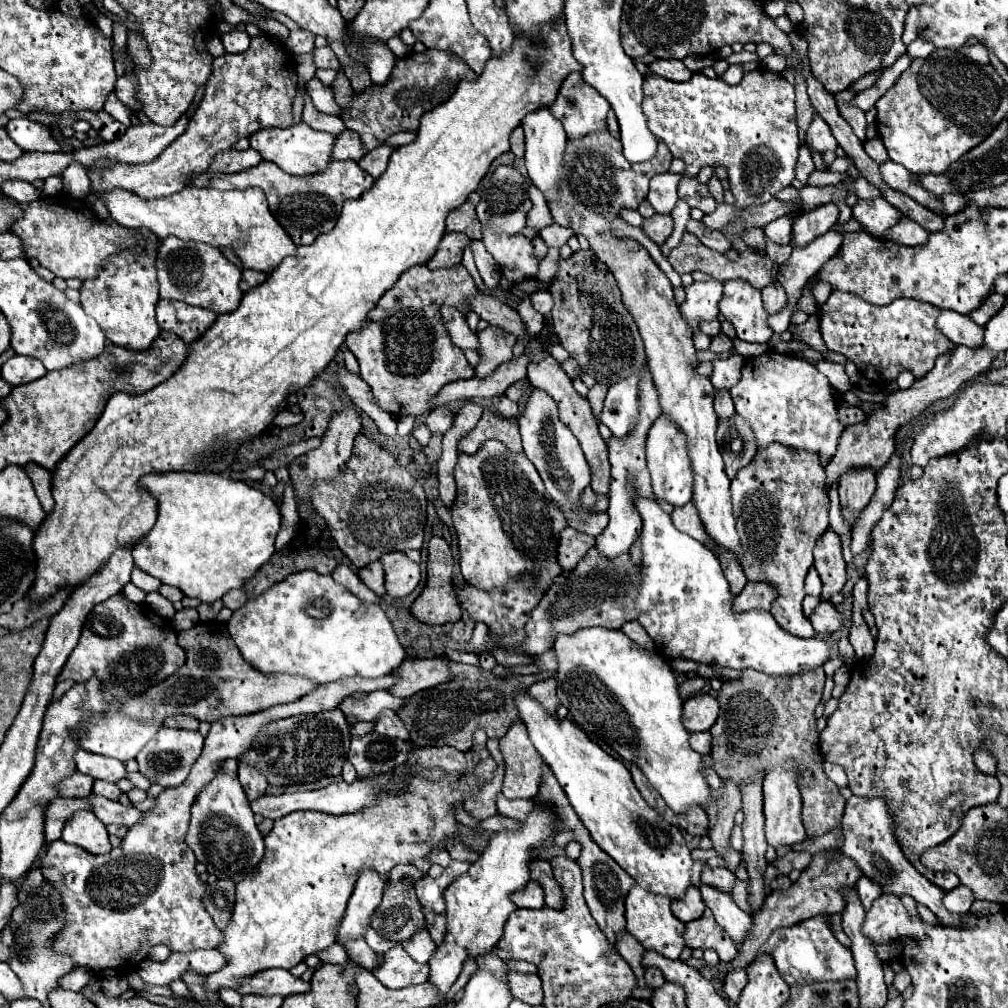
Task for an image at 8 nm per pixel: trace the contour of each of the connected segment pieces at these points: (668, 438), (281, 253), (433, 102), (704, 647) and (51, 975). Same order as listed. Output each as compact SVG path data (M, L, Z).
M657 418L647 434L647 468L651 472L653 494L657 500L669 502L673 506L685 506L691 500L693 488L693 470L687 456L685 436L679 434L675 424L667 418Z
M185 186L183 192L145 200L137 194L113 188L97 194L99 200L107 206L111 218L125 226L125 228L149 228L153 230L159 240L165 240L167 236L177 236L181 240L195 240L195 242L207 242L215 248L229 246L233 248L235 240L247 240L245 246L239 248L239 258L245 264L245 268L261 270L261 272L273 272L285 256L295 254L295 244L287 236L287 232L279 226L279 222L271 216L267 208L265 194L259 188L247 188L247 190L215 190L215 188L197 188L197 186Z
M425 50L421 54L411 52L409 56L397 60L387 84L383 86L373 84L365 92L355 94L351 110L343 110L341 120L349 130L361 136L367 150L373 150L381 146L395 132L401 130L417 132L419 120L425 112L445 102L451 96L451 92L455 92L461 80L475 80L475 78L477 76L471 72L471 68L451 52L439 52L439 50Z
M637 496L635 508L643 518L643 532L641 532L641 552L643 552L641 574L643 576L639 584L639 594L635 598L635 610L639 612L639 618L637 618L639 624L655 640L655 646L659 648L657 652L661 652L661 656L689 658L695 662L717 664L719 668L731 668L731 670L753 668L771 676L797 674L803 668L805 670L809 666L817 668L829 660L829 644L825 640L795 638L789 632L783 632L783 628L775 622L775 618L763 610L733 612L735 596L731 594L731 588L721 570L719 558L705 544L679 532L671 516L663 512L663 508L657 504L655 498Z
M43 880L41 888L35 888L35 890L19 888L17 900L19 900L19 904L13 910L11 924L9 924L15 934L15 946L13 946L13 956L11 956L9 964L13 966L13 972L21 978L25 992L43 1004L43 1002L47 1002L47 994L51 990L59 988L59 980L75 968L69 954L59 954L53 950L55 934L65 924L61 894L57 890L53 890L53 886L47 880Z

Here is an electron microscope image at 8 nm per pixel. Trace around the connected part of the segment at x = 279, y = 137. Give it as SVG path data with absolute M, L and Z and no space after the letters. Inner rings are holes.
M305 122L289 126L289 128L265 128L251 134L251 148L255 148L263 160L271 160L279 164L285 172L293 176L309 176L327 170L327 164L333 162L331 148L335 144L335 136L329 132L319 132L307 126Z

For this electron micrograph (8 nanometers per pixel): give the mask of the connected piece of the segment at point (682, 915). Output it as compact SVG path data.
M691 886L683 898L673 900L671 910L673 910L673 914L675 914L681 922L697 920L697 918L703 914L703 910L705 910L705 904L703 904L703 898L701 898L699 888Z

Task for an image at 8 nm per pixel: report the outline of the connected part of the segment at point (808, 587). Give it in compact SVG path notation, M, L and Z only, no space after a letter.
M811 566L807 578L805 578L805 592L808 595L819 596L821 594L821 580L819 580L819 574L817 570Z

